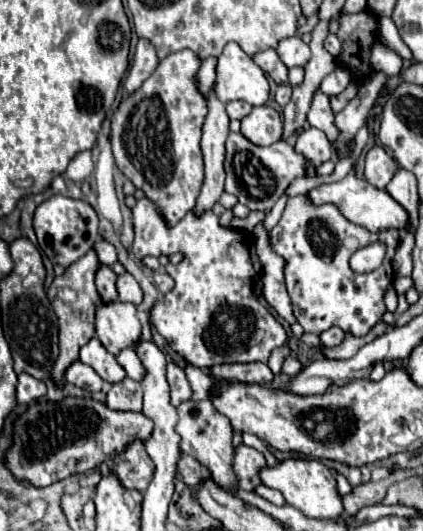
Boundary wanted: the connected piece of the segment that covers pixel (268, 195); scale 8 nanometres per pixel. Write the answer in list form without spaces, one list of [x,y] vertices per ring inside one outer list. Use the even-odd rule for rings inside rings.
[[[229,133],[225,147],[227,147],[225,191],[233,193],[239,199],[239,203],[247,205],[249,209],[257,209],[263,213],[271,211],[275,201],[287,189],[287,185],[293,179],[303,177],[307,173],[307,167],[311,165],[311,161],[305,155],[297,153],[285,141],[277,141],[269,147],[259,147],[259,145],[253,145],[251,141],[247,141],[241,133]]]

